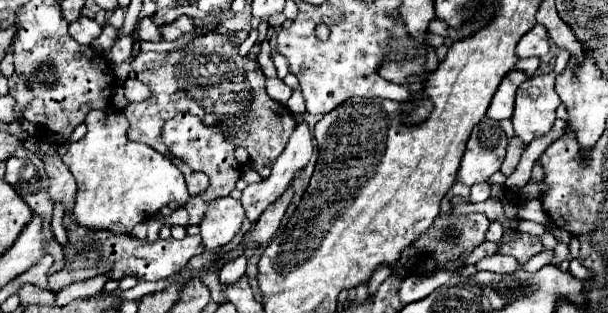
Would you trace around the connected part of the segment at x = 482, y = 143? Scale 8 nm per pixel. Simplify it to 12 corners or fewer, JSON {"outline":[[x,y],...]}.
{"outline":[[484,117],[456,173],[468,187],[488,181],[506,155],[506,133]]}

